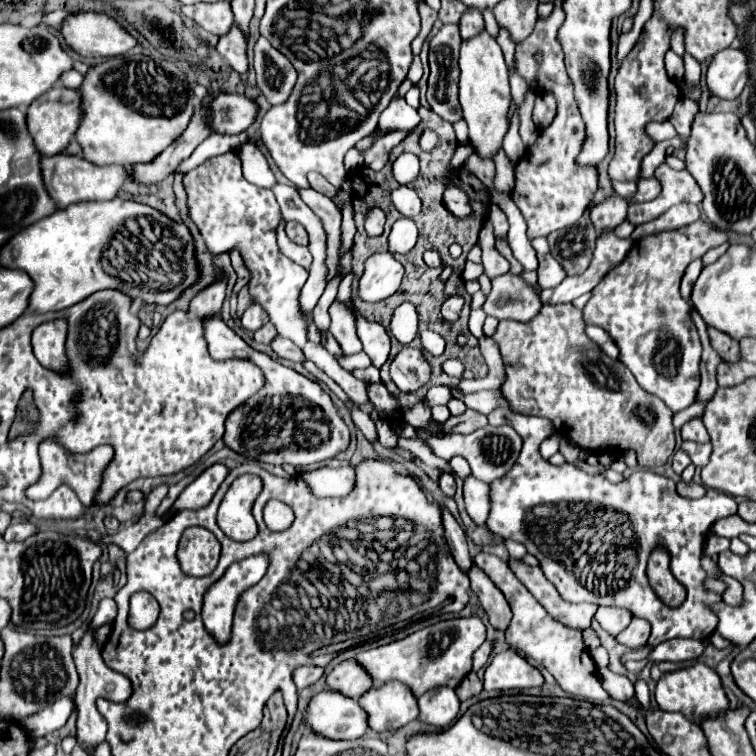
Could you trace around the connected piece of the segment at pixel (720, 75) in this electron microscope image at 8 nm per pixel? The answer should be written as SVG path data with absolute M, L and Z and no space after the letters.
M726 48L718 52L706 72L708 90L720 100L734 100L746 86L746 60L740 50Z

